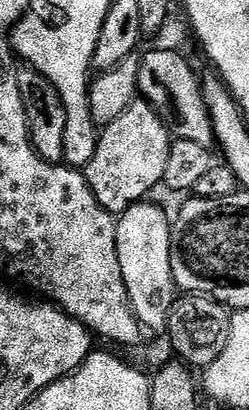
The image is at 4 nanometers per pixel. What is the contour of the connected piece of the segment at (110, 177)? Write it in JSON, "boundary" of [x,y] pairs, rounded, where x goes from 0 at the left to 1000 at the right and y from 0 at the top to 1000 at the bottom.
{"boundary":[[[574,241],[530,246],[502,276],[458,290],[458,300],[414,307],[386,337],[378,388],[361,388],[361,398],[329,412],[361,466],[378,466],[410,507],[478,524],[582,488],[594,468],[655,444],[667,385],[683,378],[695,341],[671,302]]]}

